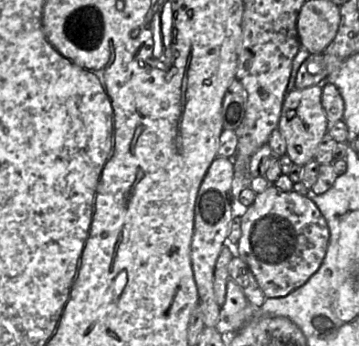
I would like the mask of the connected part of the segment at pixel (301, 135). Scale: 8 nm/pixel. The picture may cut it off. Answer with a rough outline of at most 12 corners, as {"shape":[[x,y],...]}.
{"shape":[[322,85],[285,96],[278,129],[296,165],[315,160],[329,123]]}

